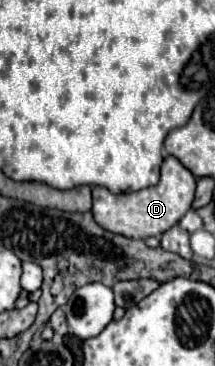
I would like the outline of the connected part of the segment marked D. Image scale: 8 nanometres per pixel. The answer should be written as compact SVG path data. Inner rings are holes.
M167 156L161 164L161 178L157 186L143 188L137 192L123 192L123 194L111 194L103 186L93 186L93 218L101 228L107 228L109 232L127 236L127 238L149 238L149 236L161 236L169 228L173 228L187 210L191 210L191 202L195 196L195 176L175 158Z

